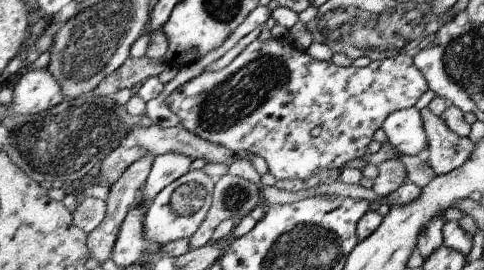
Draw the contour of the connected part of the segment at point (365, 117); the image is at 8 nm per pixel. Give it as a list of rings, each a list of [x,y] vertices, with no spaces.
[[[258,38],[250,43],[229,65],[221,70],[204,70],[200,75],[175,89],[165,102],[170,106],[170,109],[180,117],[182,127],[195,133],[198,137],[202,137],[204,141],[223,145],[227,147],[229,151],[236,154],[238,151],[250,151],[253,155],[263,157],[268,164],[269,172],[276,177],[277,181],[293,179],[305,180],[316,175],[319,171],[322,171],[322,169],[338,169],[340,171],[348,161],[358,159],[358,157],[362,157],[368,153],[368,144],[372,141],[372,136],[376,133],[376,130],[381,127],[382,123],[384,123],[386,117],[395,111],[414,106],[418,98],[423,93],[426,93],[428,89],[427,81],[422,73],[418,71],[418,68],[415,67],[413,57],[405,54],[405,51],[402,51],[394,57],[383,60],[372,60],[368,66],[357,68],[354,66],[337,66],[331,60],[318,61],[306,54],[306,51],[302,52],[292,48],[285,40],[273,40],[270,38],[265,41],[260,41]]]

